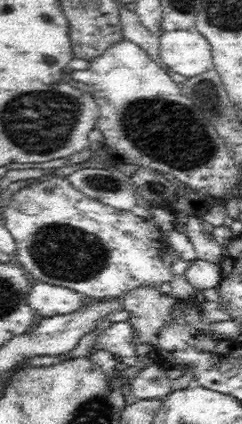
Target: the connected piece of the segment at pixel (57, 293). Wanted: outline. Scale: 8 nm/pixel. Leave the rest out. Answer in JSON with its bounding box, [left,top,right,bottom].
[28,281,85,318]

